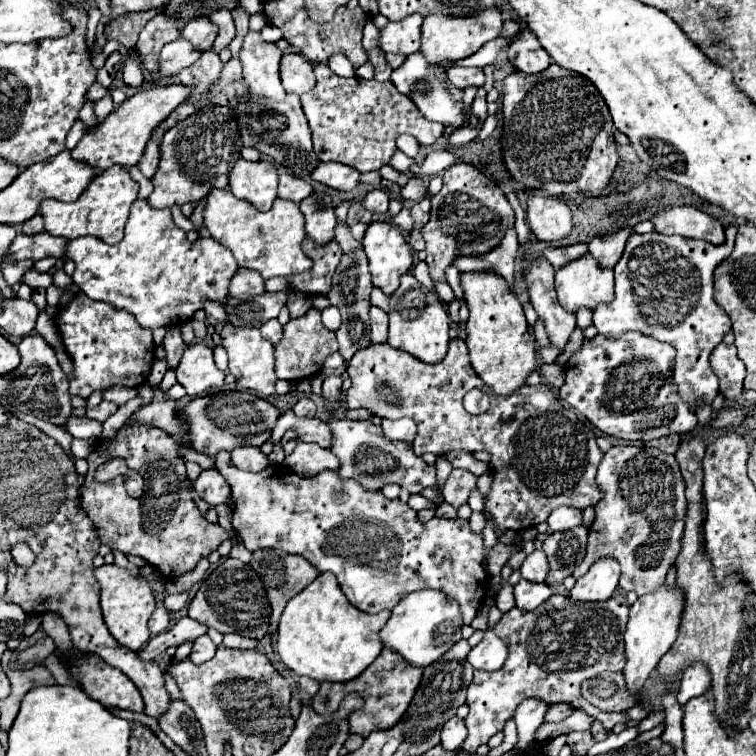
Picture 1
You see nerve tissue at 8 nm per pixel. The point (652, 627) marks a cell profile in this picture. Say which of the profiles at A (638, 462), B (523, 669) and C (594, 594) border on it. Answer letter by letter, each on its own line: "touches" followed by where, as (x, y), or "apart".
A: touches (652, 590)
B: touches (622, 640)
C: apart

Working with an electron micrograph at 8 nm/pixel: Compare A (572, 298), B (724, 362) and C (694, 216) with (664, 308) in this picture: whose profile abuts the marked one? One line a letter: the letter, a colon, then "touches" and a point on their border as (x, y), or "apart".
A: touches (614, 292)
B: touches (711, 366)
C: touches (695, 238)

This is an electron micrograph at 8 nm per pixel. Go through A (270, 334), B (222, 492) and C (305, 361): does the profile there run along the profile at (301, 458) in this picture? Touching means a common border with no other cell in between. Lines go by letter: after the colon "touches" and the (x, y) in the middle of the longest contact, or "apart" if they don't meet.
A: apart
B: apart
C: apart

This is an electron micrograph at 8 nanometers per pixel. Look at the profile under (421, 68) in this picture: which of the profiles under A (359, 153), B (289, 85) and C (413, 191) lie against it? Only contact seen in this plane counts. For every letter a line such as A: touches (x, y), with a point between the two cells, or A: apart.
A: touches (415, 104)
B: apart
C: apart

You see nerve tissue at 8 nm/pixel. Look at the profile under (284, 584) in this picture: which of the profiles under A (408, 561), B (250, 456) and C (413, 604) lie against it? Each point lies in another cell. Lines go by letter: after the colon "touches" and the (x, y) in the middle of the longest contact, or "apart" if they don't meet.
A: touches (290, 553)
B: apart
C: apart

